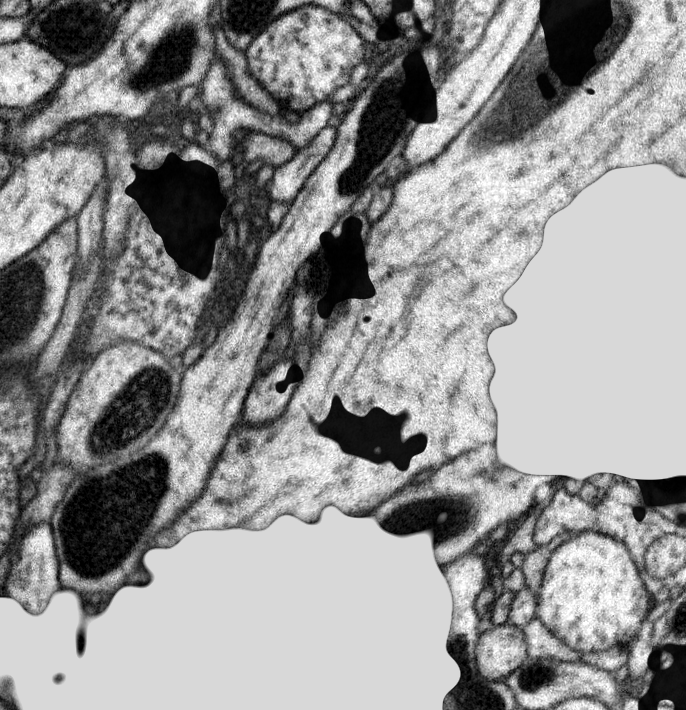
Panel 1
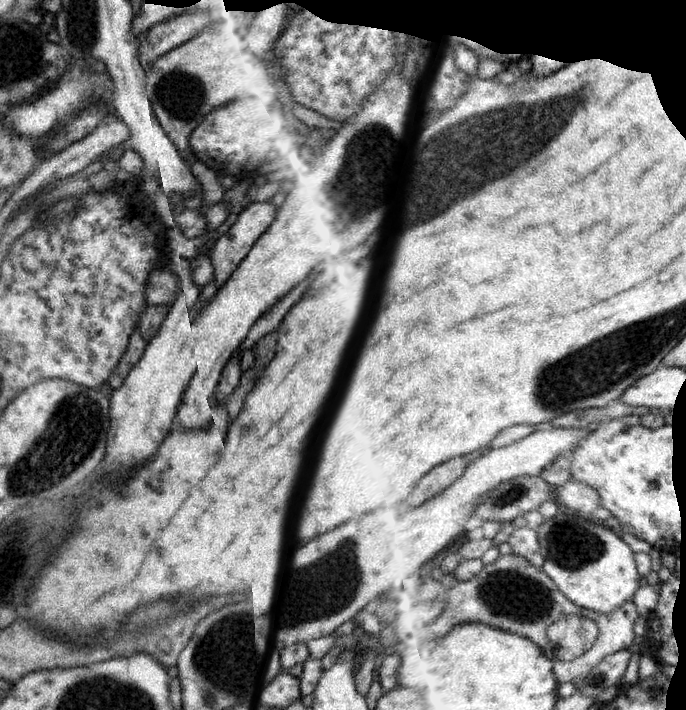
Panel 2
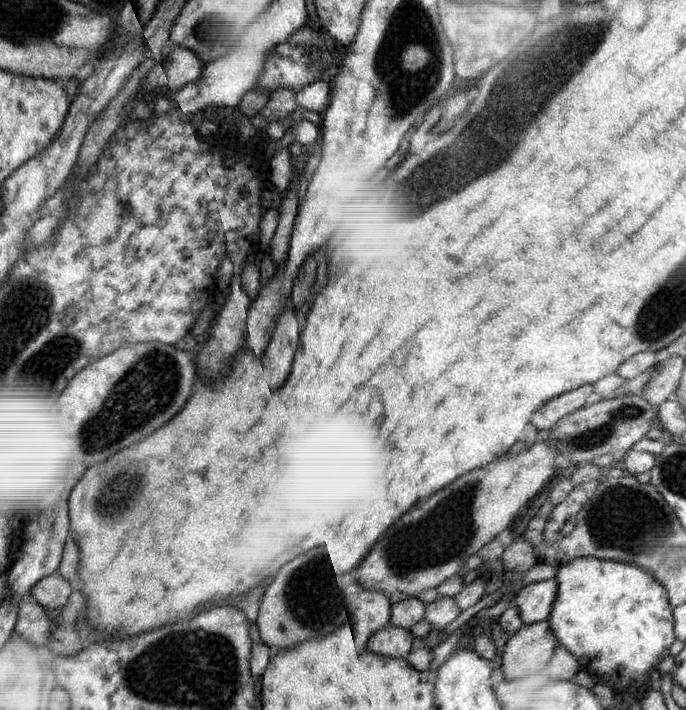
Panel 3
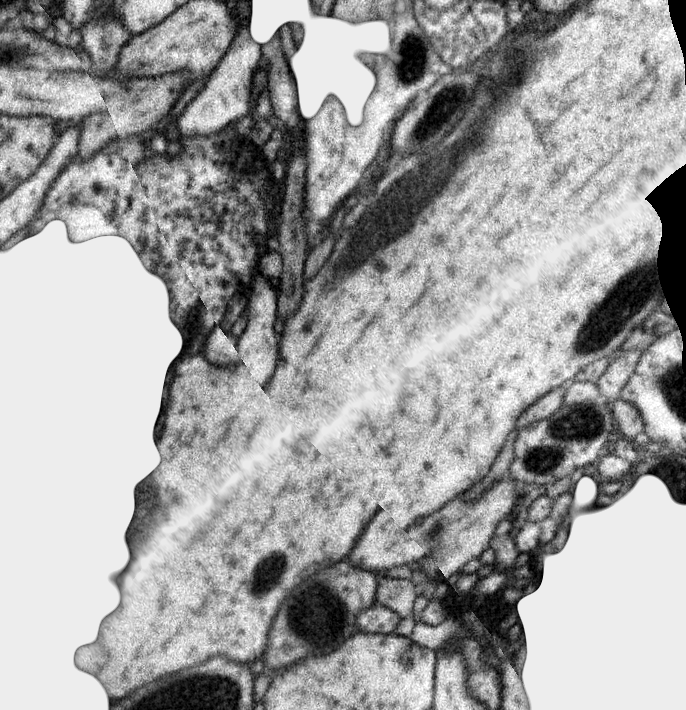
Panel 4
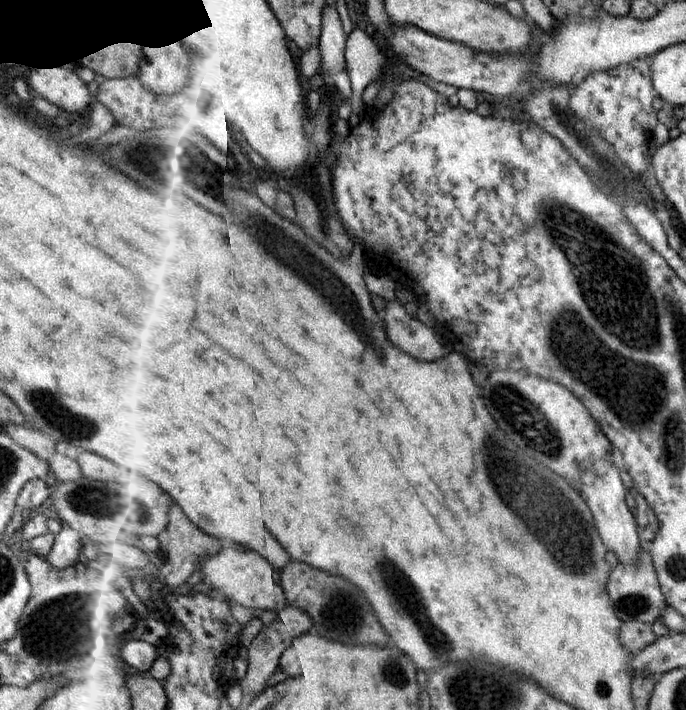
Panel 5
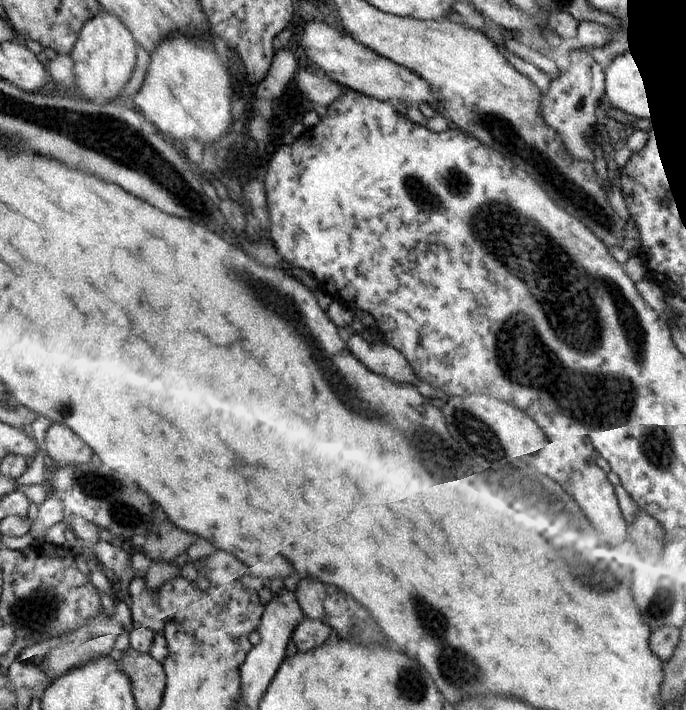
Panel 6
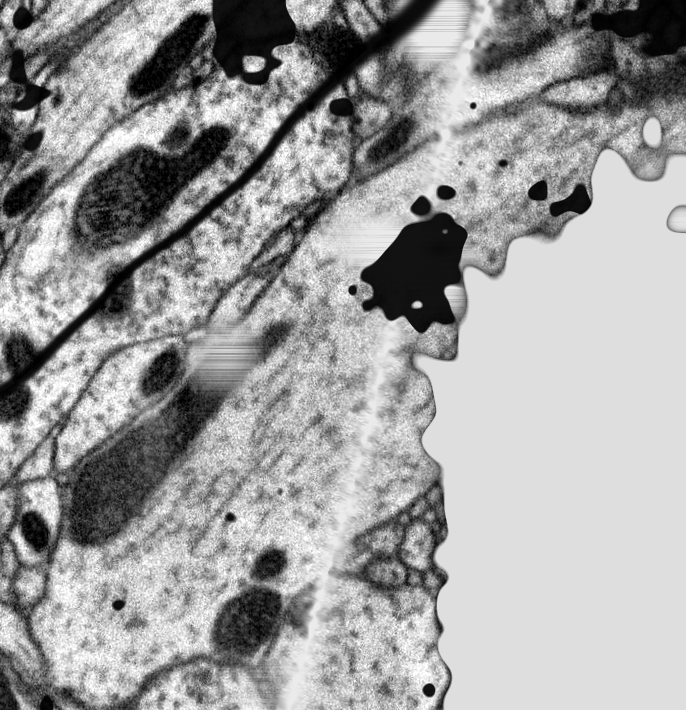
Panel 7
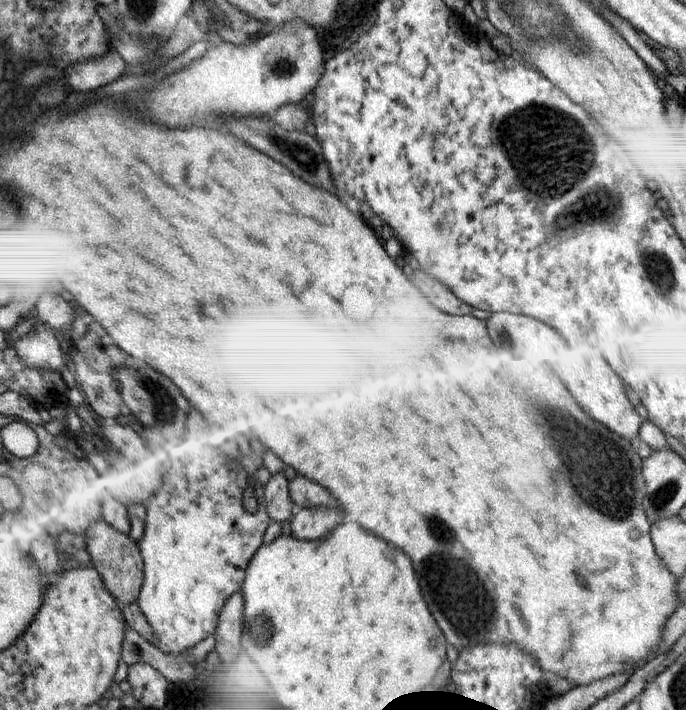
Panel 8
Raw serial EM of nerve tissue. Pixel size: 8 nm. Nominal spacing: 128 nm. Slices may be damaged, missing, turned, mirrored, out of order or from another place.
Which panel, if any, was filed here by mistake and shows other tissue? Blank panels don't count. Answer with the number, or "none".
none

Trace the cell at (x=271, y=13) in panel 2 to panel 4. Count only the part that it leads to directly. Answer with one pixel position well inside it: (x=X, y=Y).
(x=226, y=98)

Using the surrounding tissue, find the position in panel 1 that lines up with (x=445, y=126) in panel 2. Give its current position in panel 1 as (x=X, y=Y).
(x=535, y=34)

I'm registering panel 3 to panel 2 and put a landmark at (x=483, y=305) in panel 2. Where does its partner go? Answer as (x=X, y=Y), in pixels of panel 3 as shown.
(x=583, y=236)

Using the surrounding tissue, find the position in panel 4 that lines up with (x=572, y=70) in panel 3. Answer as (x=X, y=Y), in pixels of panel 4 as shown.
(x=559, y=61)

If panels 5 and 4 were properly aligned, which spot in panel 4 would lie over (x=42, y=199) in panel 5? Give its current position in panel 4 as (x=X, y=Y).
(x=585, y=111)

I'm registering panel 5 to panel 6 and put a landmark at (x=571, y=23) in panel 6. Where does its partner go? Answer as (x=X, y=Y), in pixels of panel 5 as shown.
(x=622, y=8)

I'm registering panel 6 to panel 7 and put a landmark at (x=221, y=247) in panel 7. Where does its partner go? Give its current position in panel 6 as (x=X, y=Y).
(x=402, y=315)

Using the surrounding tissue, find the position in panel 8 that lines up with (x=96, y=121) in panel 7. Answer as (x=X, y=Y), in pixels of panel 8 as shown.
(x=581, y=79)

